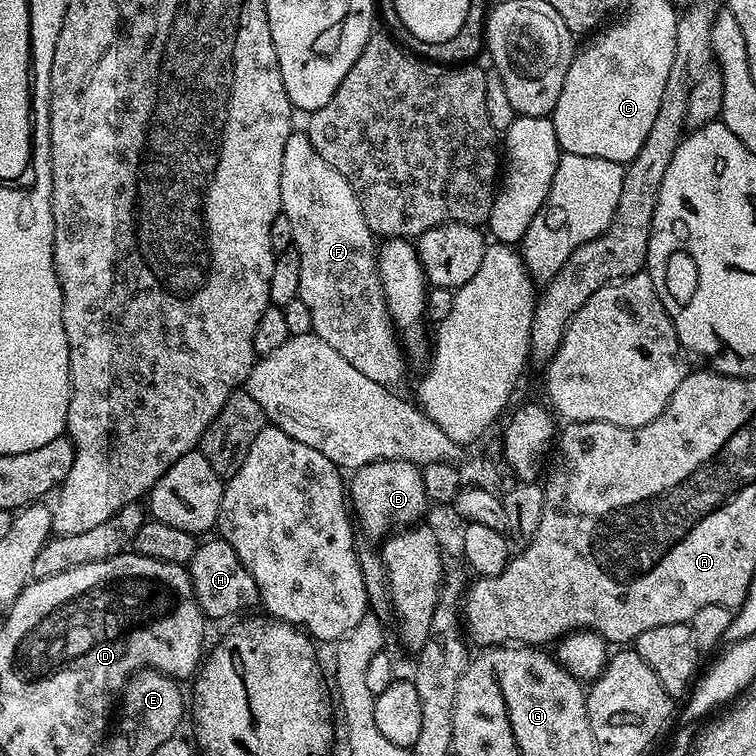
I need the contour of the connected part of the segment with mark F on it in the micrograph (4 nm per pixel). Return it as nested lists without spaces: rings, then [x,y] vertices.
[[[293,130],[286,138],[286,148],[282,150],[280,210],[286,218],[290,218],[292,248],[300,259],[298,262],[298,290],[300,291],[298,299],[306,302],[306,307],[310,310],[312,331],[315,332],[318,338],[322,338],[322,342],[326,342],[331,348],[338,350],[338,354],[342,354],[342,358],[346,358],[346,362],[350,362],[350,366],[355,366],[361,374],[366,374],[366,378],[371,378],[373,382],[378,382],[379,384],[396,386],[396,383],[404,376],[404,356],[406,357],[406,352],[402,347],[401,341],[398,339],[398,333],[392,323],[392,315],[389,314],[388,307],[384,301],[384,291],[380,285],[377,241],[374,239],[374,233],[366,226],[366,218],[362,214],[362,206],[358,202],[358,198],[354,194],[350,182],[346,182],[346,178],[342,178],[342,174],[338,174],[338,170],[334,170],[334,166],[330,166],[330,162],[326,162],[326,158],[322,158],[322,154],[318,154],[318,150],[314,150],[307,131],[304,130]]]

